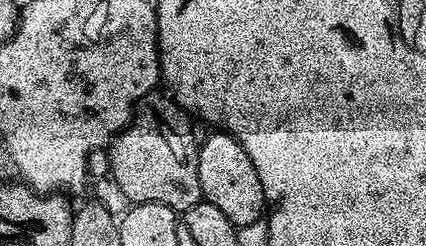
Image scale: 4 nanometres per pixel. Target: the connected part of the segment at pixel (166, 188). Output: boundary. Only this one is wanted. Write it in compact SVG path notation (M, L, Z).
M153 92L135 107L127 130L116 135L107 151L116 186L129 198L129 203L166 204L166 208L183 212L202 200L198 180L198 137L192 131L193 119L175 100L164 92Z

